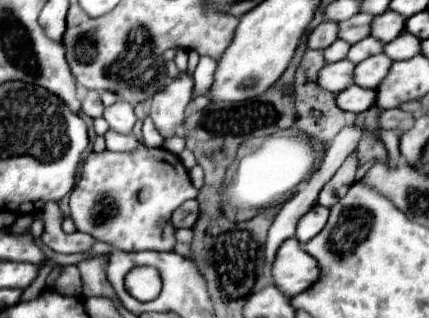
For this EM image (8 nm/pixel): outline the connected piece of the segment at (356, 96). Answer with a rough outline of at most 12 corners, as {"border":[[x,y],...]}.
{"border":[[351,84],[339,92],[339,108],[365,112],[375,106],[375,90]]}

